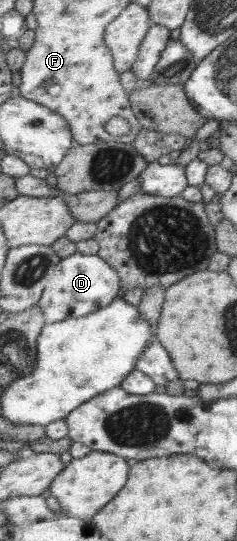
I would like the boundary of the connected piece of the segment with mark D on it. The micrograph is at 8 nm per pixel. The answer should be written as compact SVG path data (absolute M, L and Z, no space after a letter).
M71 254L58 262L39 306L44 310L48 324L87 317L116 300L119 288L122 287L120 282L115 268L99 254Z

